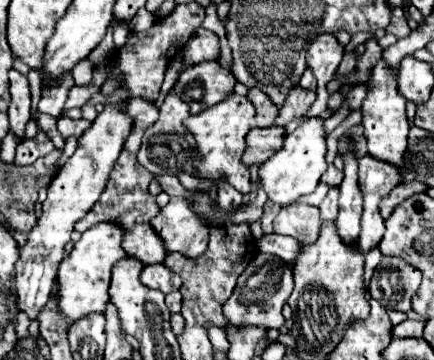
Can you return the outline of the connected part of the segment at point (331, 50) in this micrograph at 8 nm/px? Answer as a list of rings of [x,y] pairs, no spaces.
[[[319,34],[313,44],[307,50],[307,66],[313,70],[317,78],[317,99],[315,106],[307,112],[305,118],[315,118],[321,116],[327,109],[327,100],[329,93],[326,90],[326,84],[335,76],[339,62],[343,58],[345,48],[337,42],[333,34]]]

